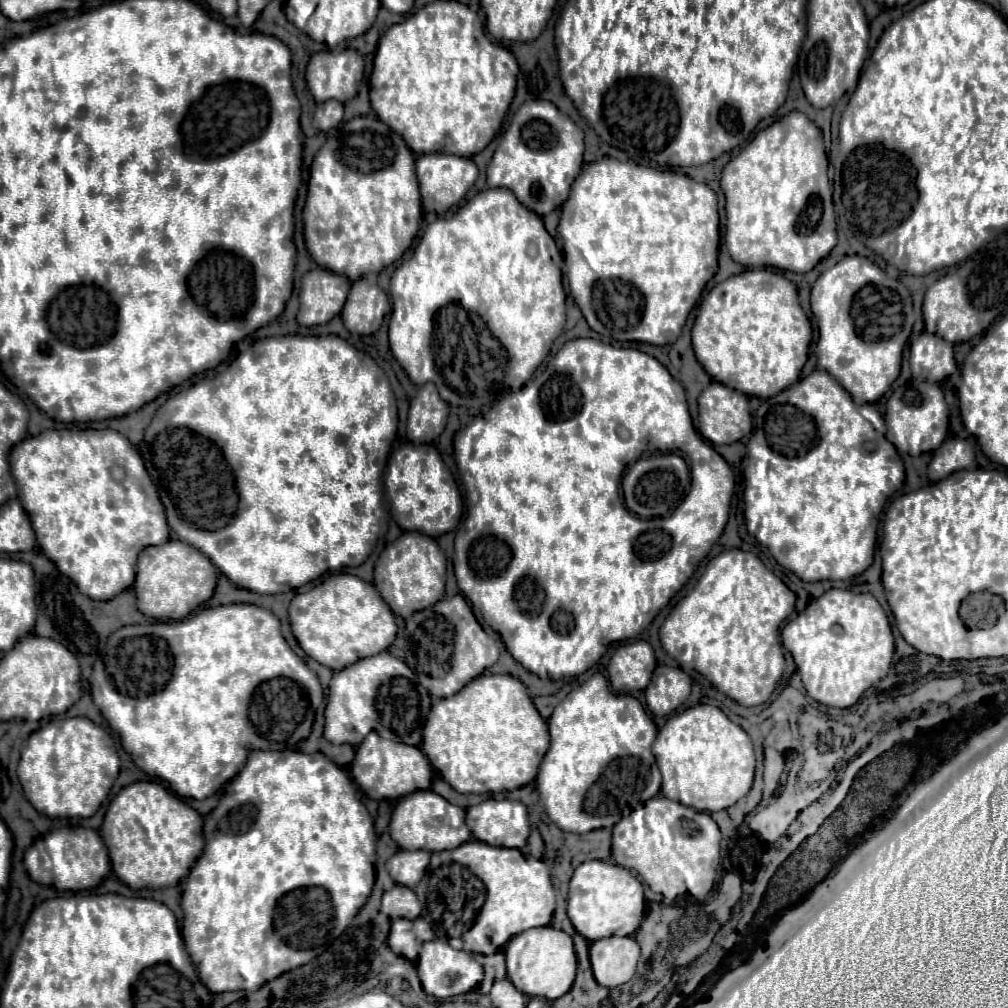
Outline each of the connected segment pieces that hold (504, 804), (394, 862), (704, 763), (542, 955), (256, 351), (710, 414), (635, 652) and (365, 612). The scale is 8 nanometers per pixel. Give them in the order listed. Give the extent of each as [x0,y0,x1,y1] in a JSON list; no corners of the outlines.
[[465,799,530,849],[386,851,430,887],[652,703,752,811],[504,927,576,999],[144,335,398,593],[698,383,752,445],[608,639,656,693],[290,572,396,671]]

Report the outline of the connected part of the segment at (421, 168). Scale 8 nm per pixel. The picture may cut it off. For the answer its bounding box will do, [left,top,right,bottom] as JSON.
[416,153,478,213]

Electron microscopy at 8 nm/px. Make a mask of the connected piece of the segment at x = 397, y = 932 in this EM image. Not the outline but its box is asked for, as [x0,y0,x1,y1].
[388,919,420,961]

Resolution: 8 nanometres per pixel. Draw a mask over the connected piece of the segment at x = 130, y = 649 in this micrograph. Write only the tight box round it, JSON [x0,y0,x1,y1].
[90,603,322,799]

